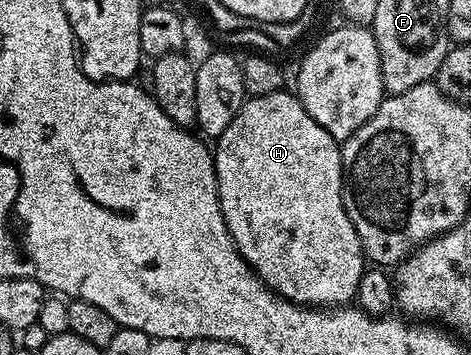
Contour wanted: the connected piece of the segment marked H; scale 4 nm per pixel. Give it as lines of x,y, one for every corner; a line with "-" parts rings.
281,89
268,93
266,96
247,98
242,108
232,117
232,125
224,129
224,133
217,136
213,144
212,154
214,168
216,169
216,181
218,182
218,196
220,197
220,209
224,213
224,221
228,225
228,233
236,245
236,249
242,254
242,259
258,274
264,286
280,299
287,299
290,303
300,303
304,307
321,307
323,309
337,309
349,304
357,296
360,277
364,270
364,256
362,246
358,240
356,229
344,209
342,200
342,148
339,140
333,139
321,125
304,109
304,105
298,100
293,90

